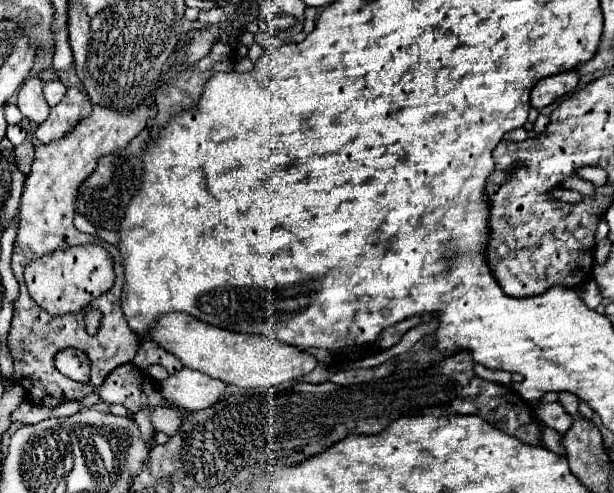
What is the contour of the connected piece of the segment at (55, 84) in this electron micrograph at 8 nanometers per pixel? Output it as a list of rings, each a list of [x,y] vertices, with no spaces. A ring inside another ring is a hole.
[[[49,81],[49,83],[43,85],[43,95],[45,95],[49,107],[57,105],[65,97],[65,91],[67,89],[65,89],[65,85],[61,81]]]

